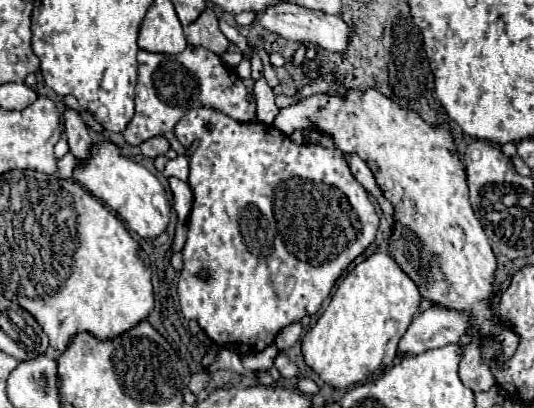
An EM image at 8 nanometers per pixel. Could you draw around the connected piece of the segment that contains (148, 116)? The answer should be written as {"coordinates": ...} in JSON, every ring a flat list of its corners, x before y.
{"coordinates":[[188,45,182,53,164,55,138,51,138,85,136,85,136,113,122,133,130,145,140,145,142,141,164,135,172,149,178,155,184,155,186,149,174,135,174,125,182,119,182,115,196,107,216,109,240,123,256,121,256,103,246,99,246,87,242,79,226,67,220,57,204,47]]}

